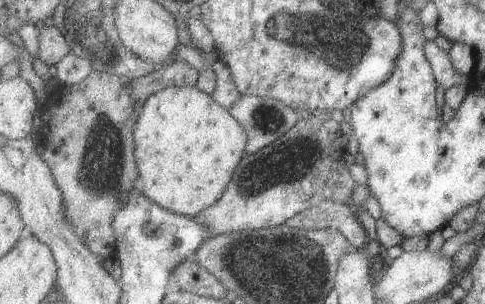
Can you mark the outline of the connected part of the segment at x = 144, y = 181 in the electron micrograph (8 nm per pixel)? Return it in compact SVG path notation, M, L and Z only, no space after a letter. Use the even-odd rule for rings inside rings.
M168 86L163 91L150 96L143 108L136 127L137 157L141 172L141 187L146 196L172 210L186 216L196 217L208 207L212 207L226 194L238 166L242 164L248 150L250 135L246 125L220 104L214 95L198 87Z

